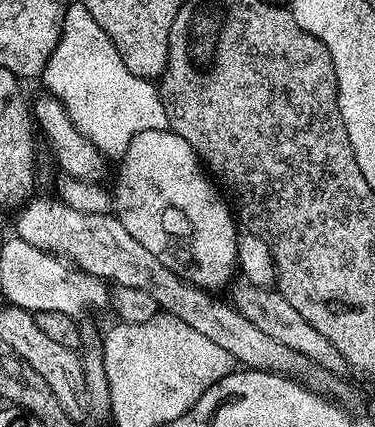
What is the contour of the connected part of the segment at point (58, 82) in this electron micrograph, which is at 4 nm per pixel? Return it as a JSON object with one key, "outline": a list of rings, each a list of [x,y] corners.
{"outline":[[[99,29],[95,36],[81,43],[80,57],[76,53],[61,52],[60,69],[53,68],[53,78],[45,76],[43,81],[48,88],[45,90],[56,96],[62,107],[66,107],[74,127],[78,127],[78,131],[94,143],[98,152],[108,159],[120,159],[130,147],[130,139],[134,139],[134,135],[168,128],[166,107],[162,107],[157,86],[134,75],[126,63],[122,63],[122,55],[118,55],[110,35]]]}

